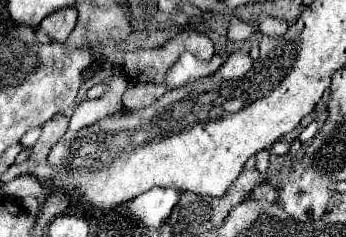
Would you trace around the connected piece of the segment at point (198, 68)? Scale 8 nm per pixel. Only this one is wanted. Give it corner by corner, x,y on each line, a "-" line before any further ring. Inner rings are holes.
186,51
180,56
180,61
168,71
166,75
166,85
168,87
182,87
184,83
196,79
196,77
206,77
212,75
224,61
228,53
220,51
212,57
212,61
204,62
198,60
192,53

